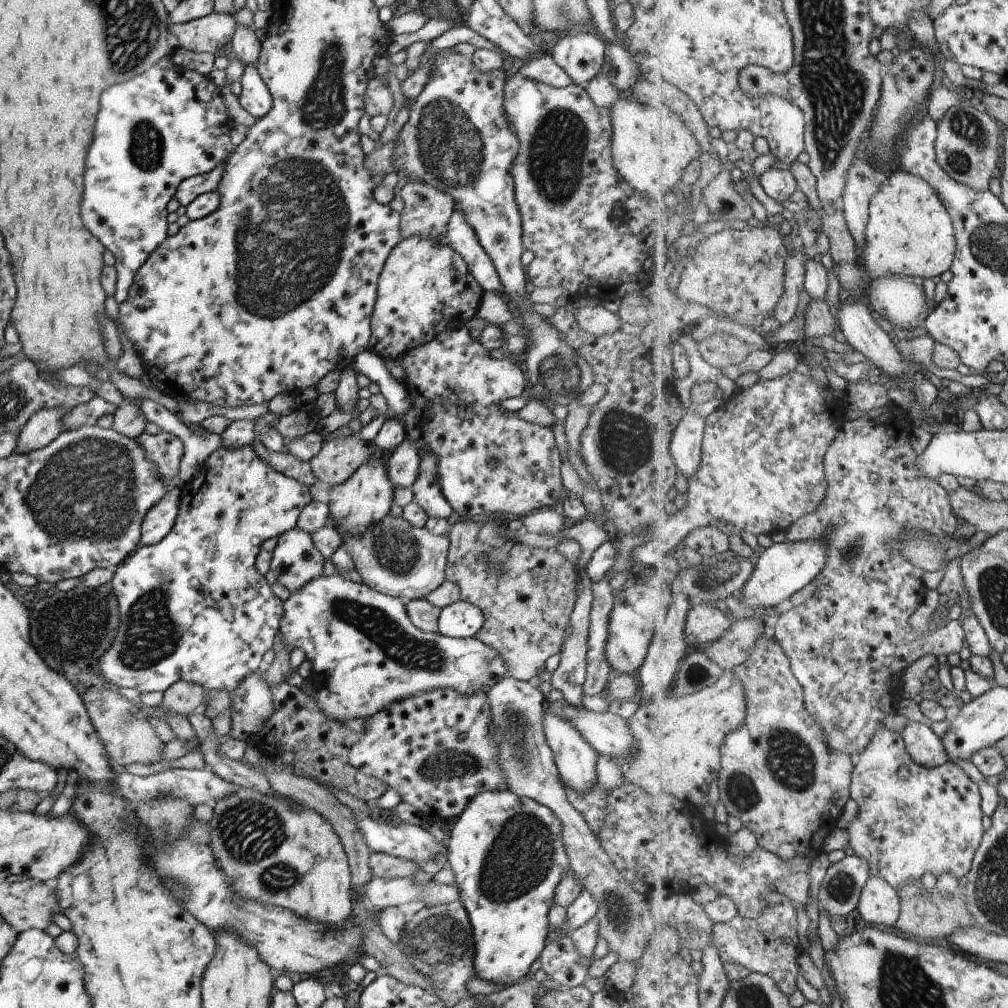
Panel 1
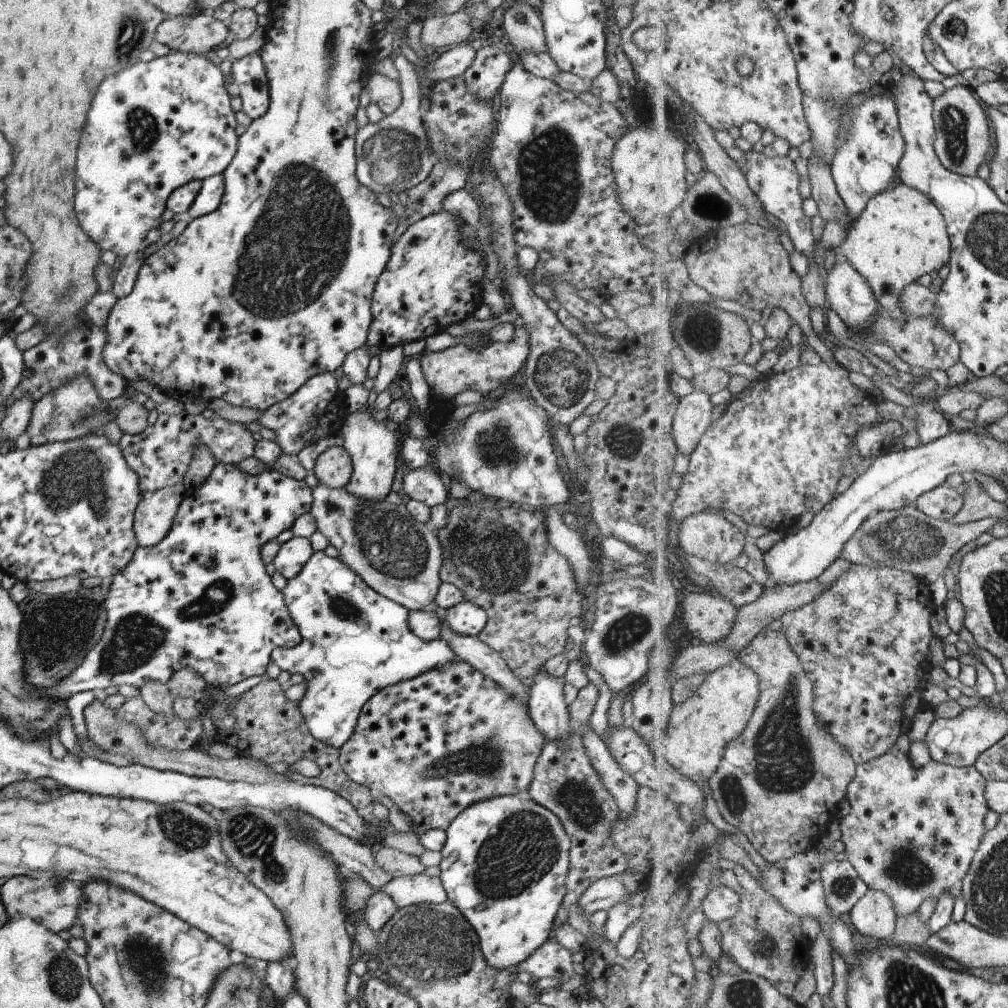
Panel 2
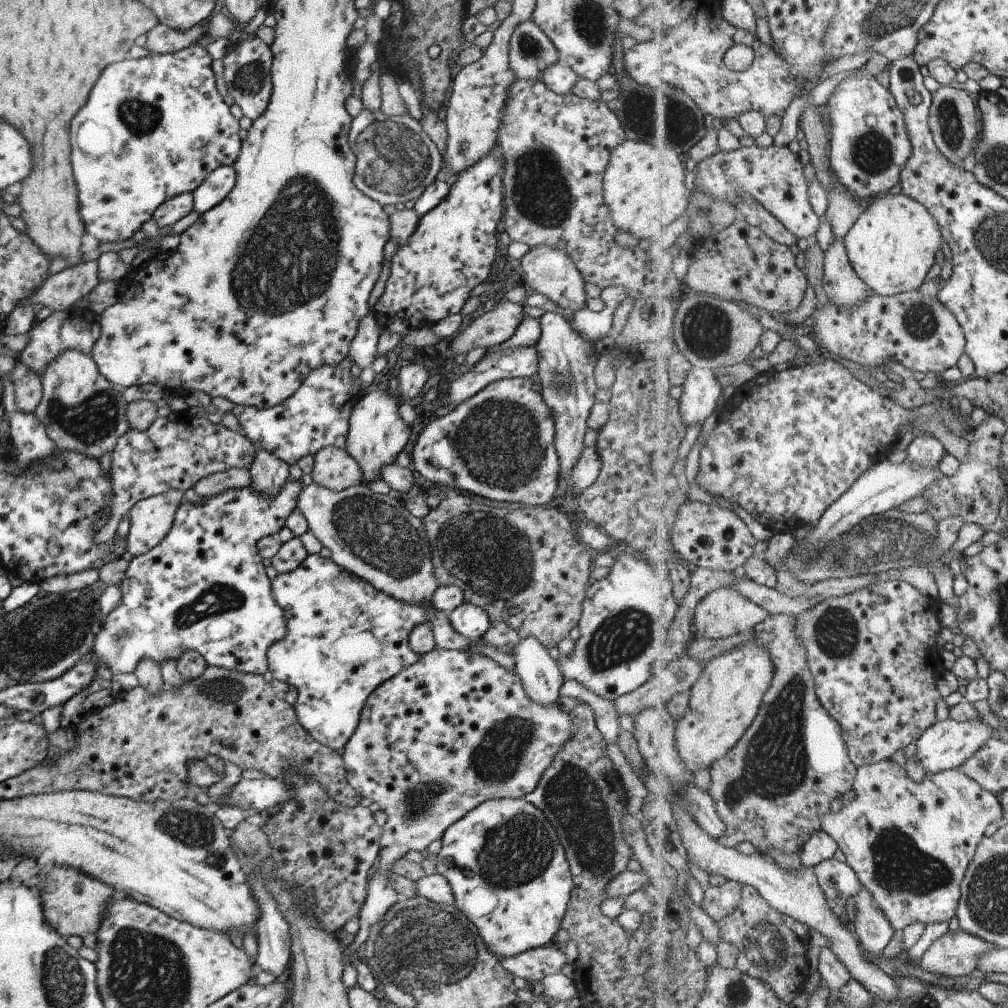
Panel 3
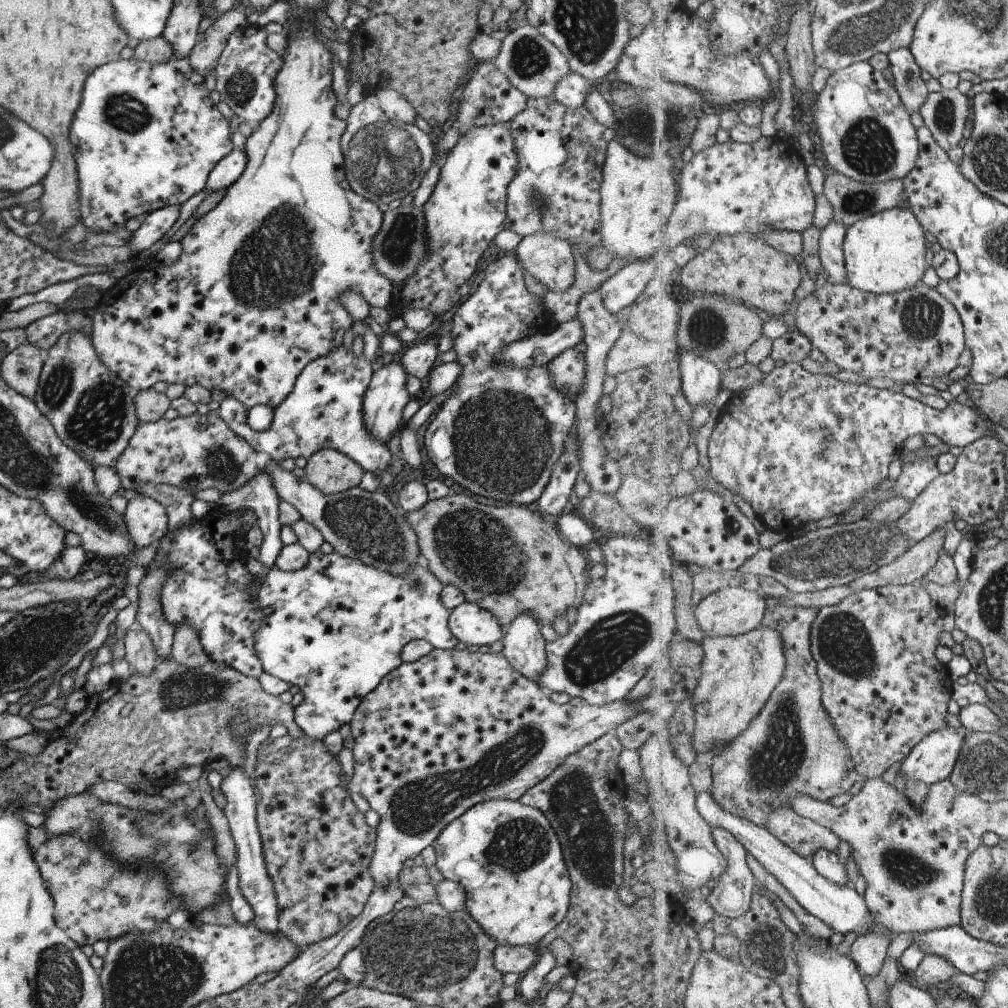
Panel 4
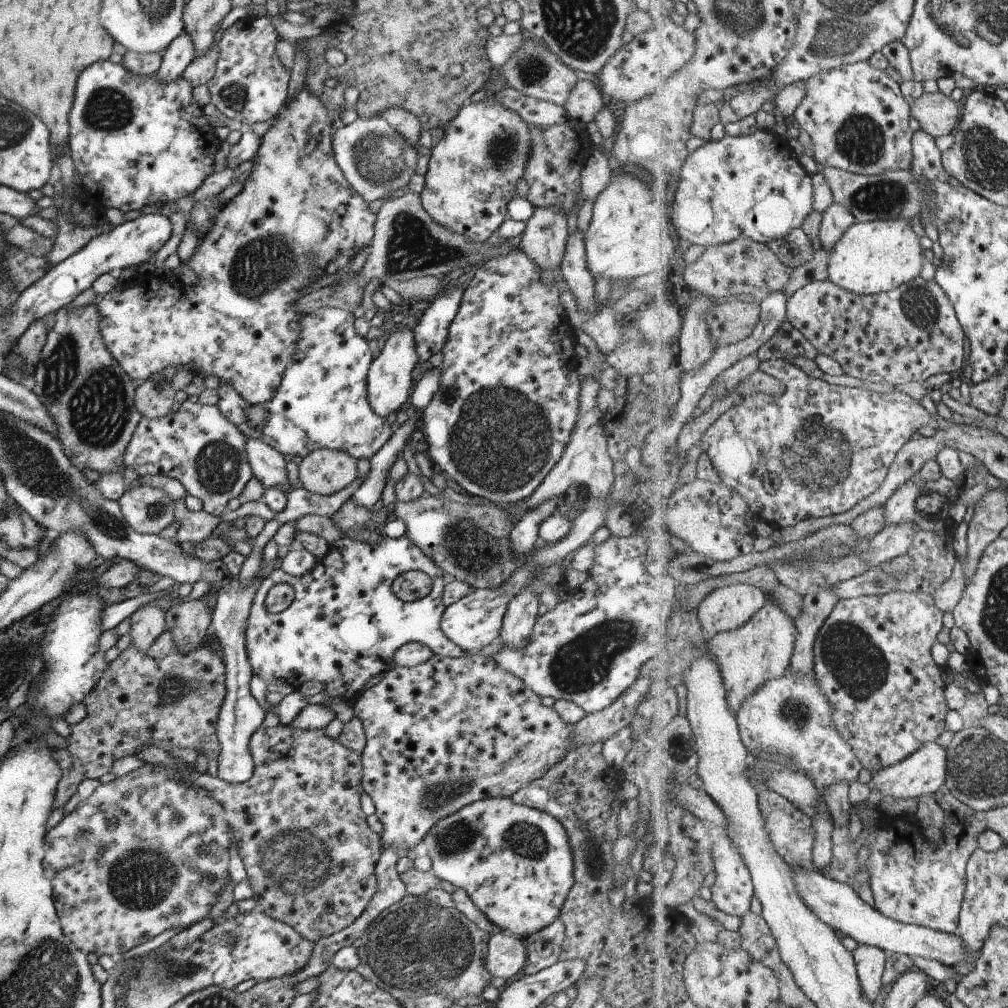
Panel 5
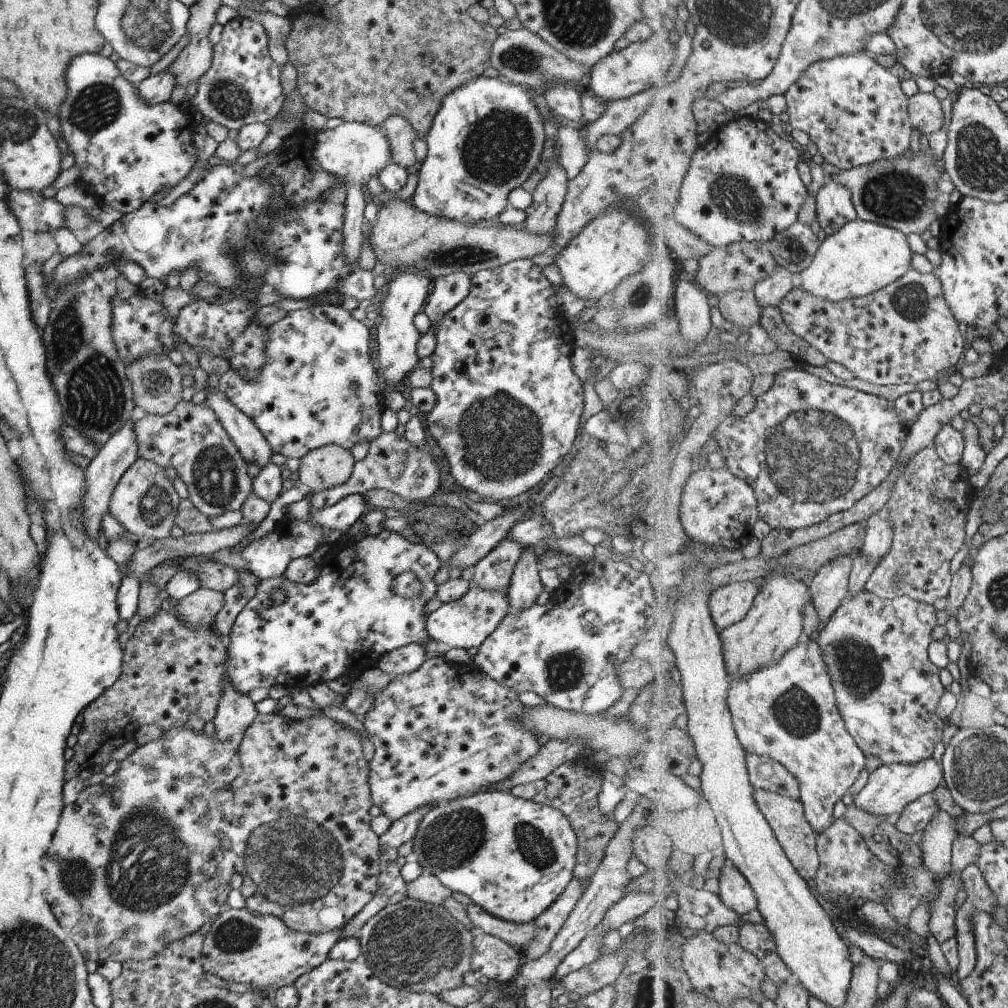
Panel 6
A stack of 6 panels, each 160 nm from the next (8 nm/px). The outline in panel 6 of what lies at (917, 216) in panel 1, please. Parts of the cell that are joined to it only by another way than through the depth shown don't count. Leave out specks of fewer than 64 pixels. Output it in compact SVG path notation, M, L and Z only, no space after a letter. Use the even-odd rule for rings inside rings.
M859 217L822 241L813 264L799 273L800 287L829 302L865 297L905 276L912 268L911 258L913 250L906 234Z

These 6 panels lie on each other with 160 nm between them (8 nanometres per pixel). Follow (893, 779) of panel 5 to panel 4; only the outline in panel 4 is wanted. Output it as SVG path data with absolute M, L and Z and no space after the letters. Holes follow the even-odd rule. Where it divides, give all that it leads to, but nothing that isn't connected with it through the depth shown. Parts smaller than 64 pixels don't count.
M951 726L932 732L927 735L911 754L902 762L901 773L907 781L920 780L931 786L932 784L949 779L954 771L955 765L962 754L962 748L966 744L966 736L957 732Z

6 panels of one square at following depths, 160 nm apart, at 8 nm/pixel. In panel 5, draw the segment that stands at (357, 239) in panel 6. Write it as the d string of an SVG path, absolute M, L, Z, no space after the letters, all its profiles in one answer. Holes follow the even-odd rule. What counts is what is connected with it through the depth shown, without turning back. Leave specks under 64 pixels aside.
M381 114L370 117L358 116L350 124L334 130L332 132L331 144L334 152L333 158L341 169L345 180L366 203L383 198L383 196L391 194L393 190L403 188L414 174L415 162L418 158L417 151L409 143L406 144L404 138L396 132Z

